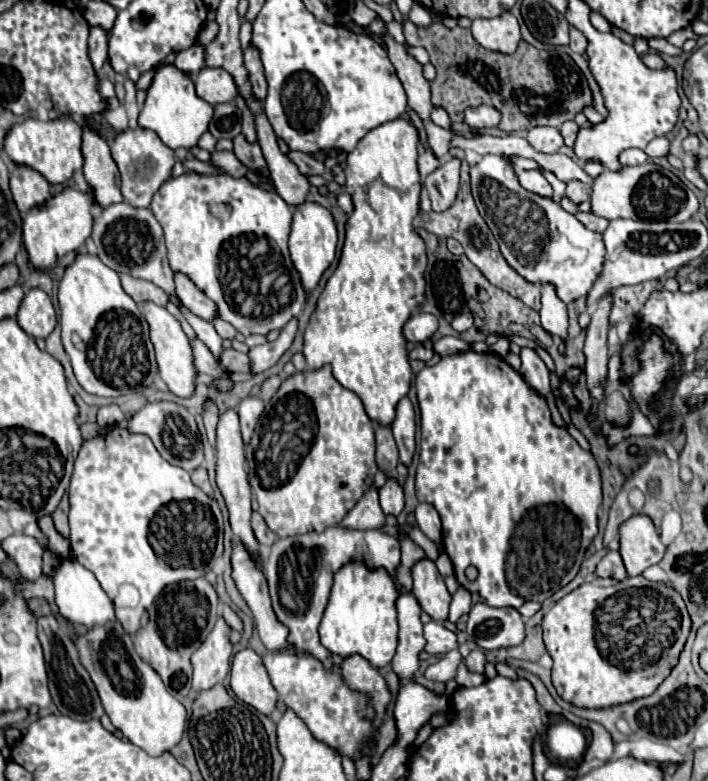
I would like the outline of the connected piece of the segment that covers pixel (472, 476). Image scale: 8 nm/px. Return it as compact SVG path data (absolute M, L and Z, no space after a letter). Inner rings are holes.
M473 350L457 352L443 356L435 366L425 366L417 378L417 398L419 398L419 410L421 410L421 458L417 466L417 498L419 502L427 502L435 506L435 510L441 516L443 522L443 548L447 556L453 562L455 578L465 586L469 592L479 594L487 604L495 608L511 606L521 608L523 602L535 600L543 602L551 598L559 588L567 586L575 574L579 572L579 566L585 558L585 550L593 542L597 534L597 510L601 506L601 474L599 466L591 452L583 450L577 440L567 432L565 426L557 426L551 418L551 410L541 394L537 394L519 372L515 372L501 356L495 352L483 352L477 354ZM475 566L479 570L479 576L475 582L469 582L465 578L465 568Z

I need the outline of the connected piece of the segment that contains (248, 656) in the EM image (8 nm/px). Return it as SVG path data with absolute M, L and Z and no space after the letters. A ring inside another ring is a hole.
M241 650L231 664L231 690L239 700L257 712L271 716L277 708L277 692L267 676L261 658L253 650Z

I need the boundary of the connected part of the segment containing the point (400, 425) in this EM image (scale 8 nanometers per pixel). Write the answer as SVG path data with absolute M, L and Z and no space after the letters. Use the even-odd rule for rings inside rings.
M403 398L397 404L397 416L391 424L391 430L399 448L401 462L405 466L411 466L413 452L415 452L415 414L413 414L413 406L409 398Z

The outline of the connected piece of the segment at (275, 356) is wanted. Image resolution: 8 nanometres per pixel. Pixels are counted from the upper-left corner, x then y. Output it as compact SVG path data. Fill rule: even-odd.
M293 318L283 330L281 336L275 342L267 342L263 346L255 346L249 350L249 358L251 358L251 372L253 374L261 374L265 370L269 370L271 366L277 364L277 360L283 356L283 352L291 346L293 338L297 332L297 320Z

